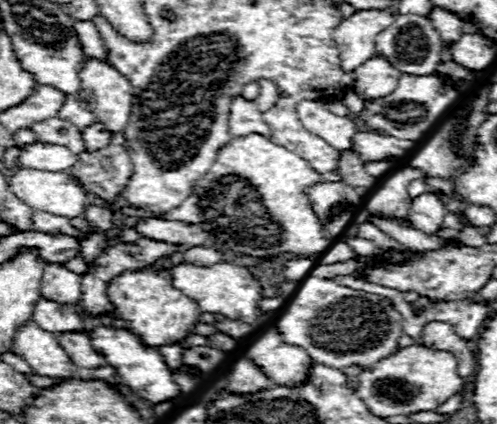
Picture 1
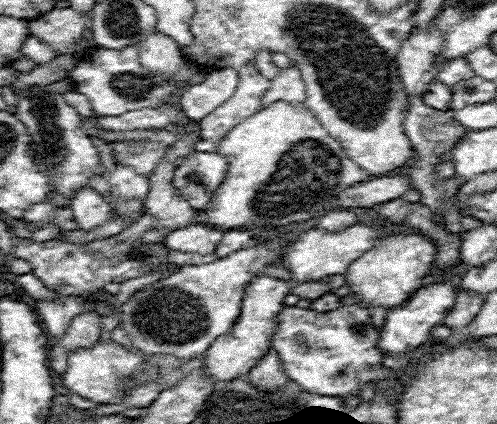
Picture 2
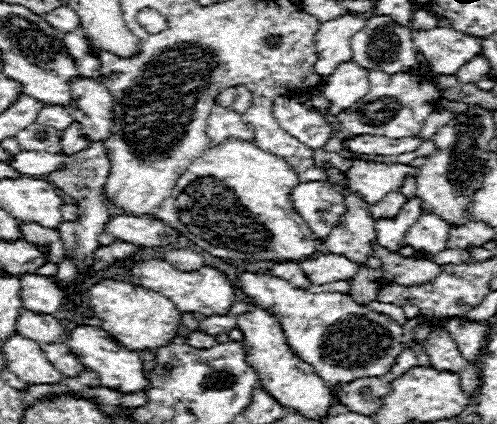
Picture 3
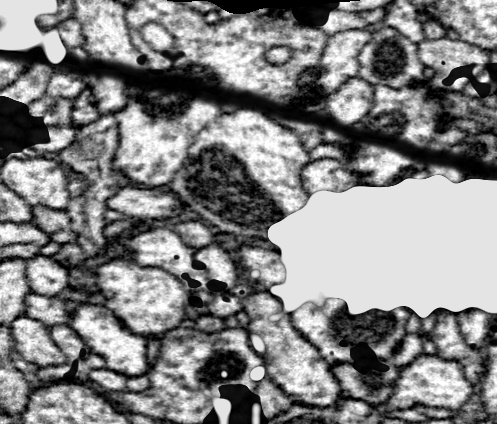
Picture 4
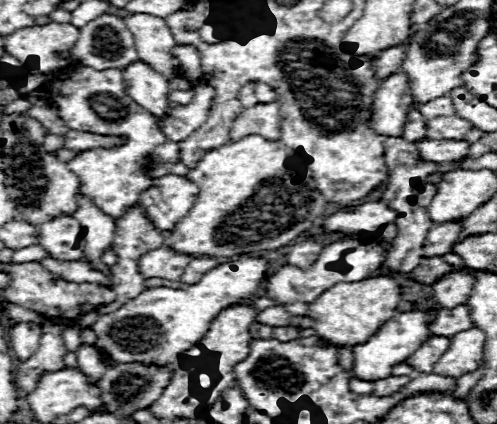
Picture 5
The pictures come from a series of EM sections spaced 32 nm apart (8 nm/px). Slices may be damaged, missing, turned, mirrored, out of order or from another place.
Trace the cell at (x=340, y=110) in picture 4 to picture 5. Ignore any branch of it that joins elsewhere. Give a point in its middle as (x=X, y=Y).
(x=142, y=85)

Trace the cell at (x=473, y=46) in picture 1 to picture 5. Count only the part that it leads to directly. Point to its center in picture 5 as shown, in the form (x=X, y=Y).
(x=37, y=47)

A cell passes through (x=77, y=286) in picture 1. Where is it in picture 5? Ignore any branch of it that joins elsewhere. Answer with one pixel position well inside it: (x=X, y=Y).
(x=454, y=288)

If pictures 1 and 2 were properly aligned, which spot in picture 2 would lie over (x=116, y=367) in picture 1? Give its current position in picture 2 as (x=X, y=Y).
(x=430, y=325)

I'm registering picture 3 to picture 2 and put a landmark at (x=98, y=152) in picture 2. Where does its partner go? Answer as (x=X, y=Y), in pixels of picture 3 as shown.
(x=417, y=174)

